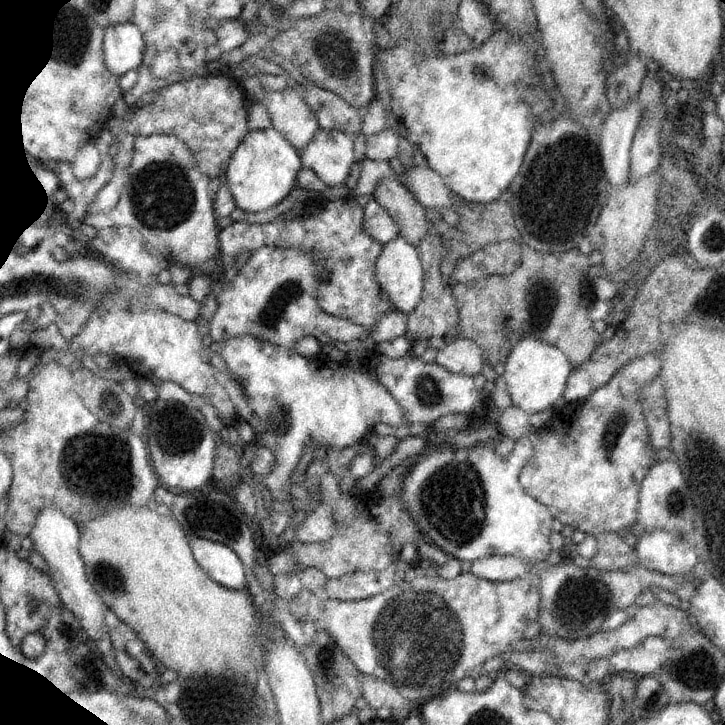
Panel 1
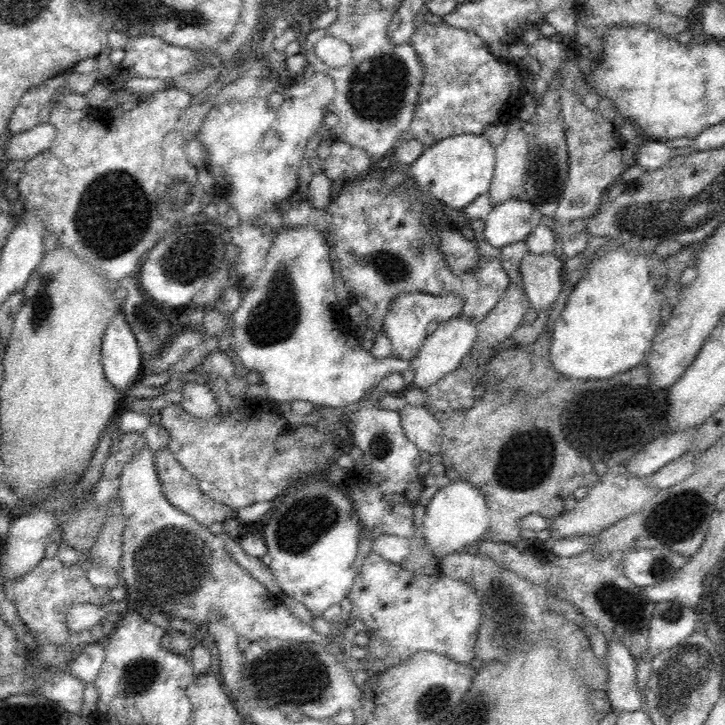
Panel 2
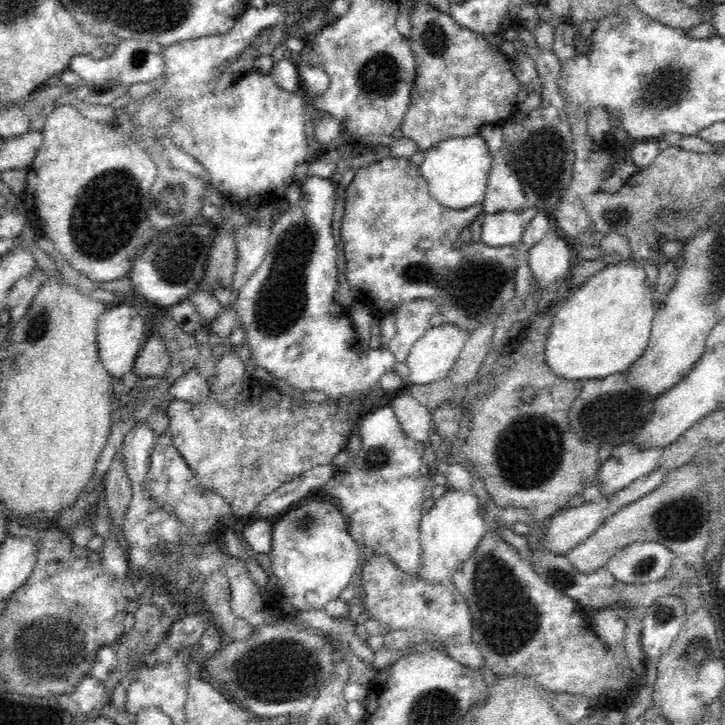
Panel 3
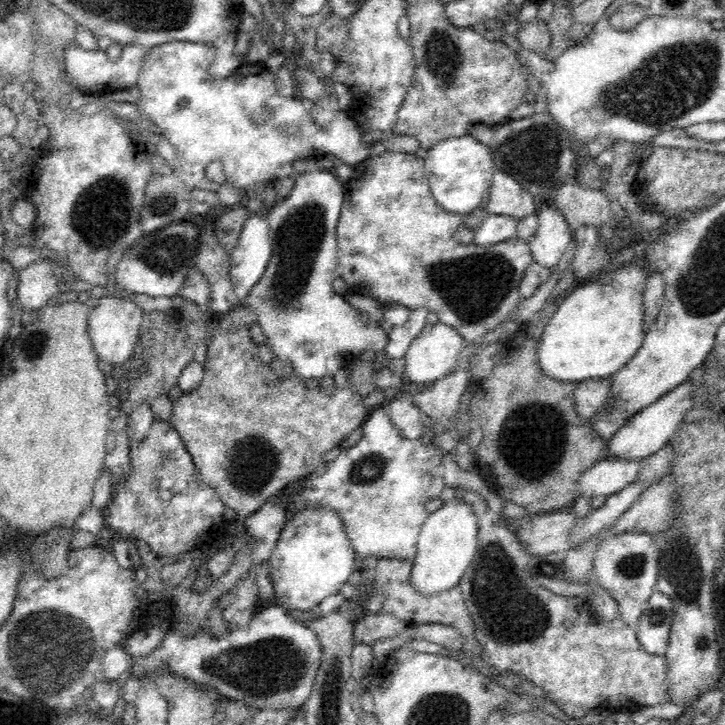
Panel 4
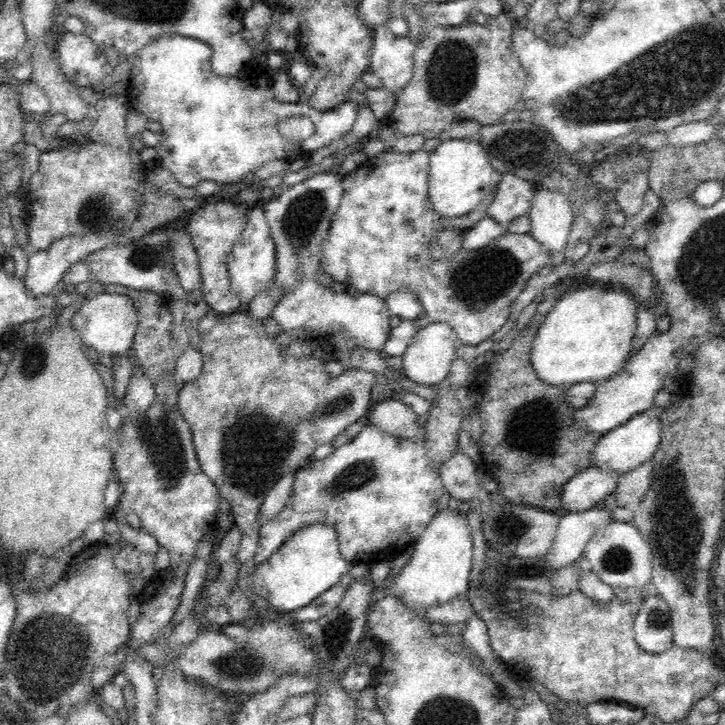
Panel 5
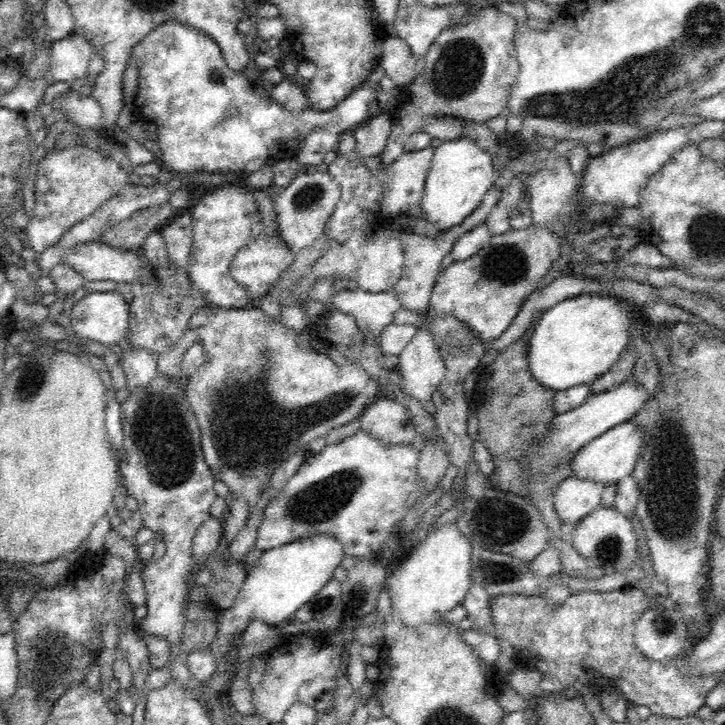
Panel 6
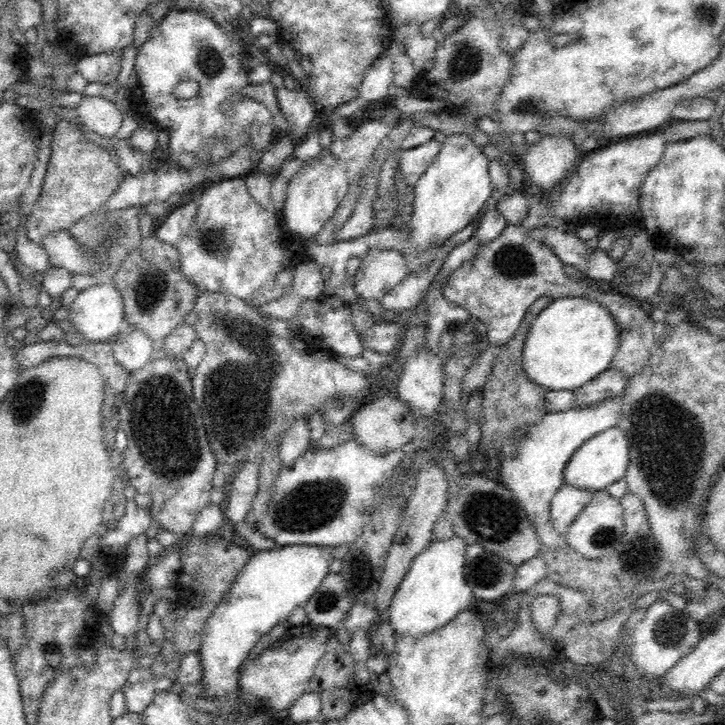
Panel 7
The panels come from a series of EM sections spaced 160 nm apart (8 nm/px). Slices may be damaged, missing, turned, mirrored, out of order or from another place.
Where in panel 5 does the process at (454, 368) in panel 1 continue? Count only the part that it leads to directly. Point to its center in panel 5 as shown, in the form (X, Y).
(395, 417)

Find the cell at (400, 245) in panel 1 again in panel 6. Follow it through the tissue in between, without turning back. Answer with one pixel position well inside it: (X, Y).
(422, 369)

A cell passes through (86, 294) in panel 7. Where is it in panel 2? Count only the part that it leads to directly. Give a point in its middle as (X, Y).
(122, 359)

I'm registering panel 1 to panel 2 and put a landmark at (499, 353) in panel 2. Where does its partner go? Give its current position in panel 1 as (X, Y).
(436, 247)

